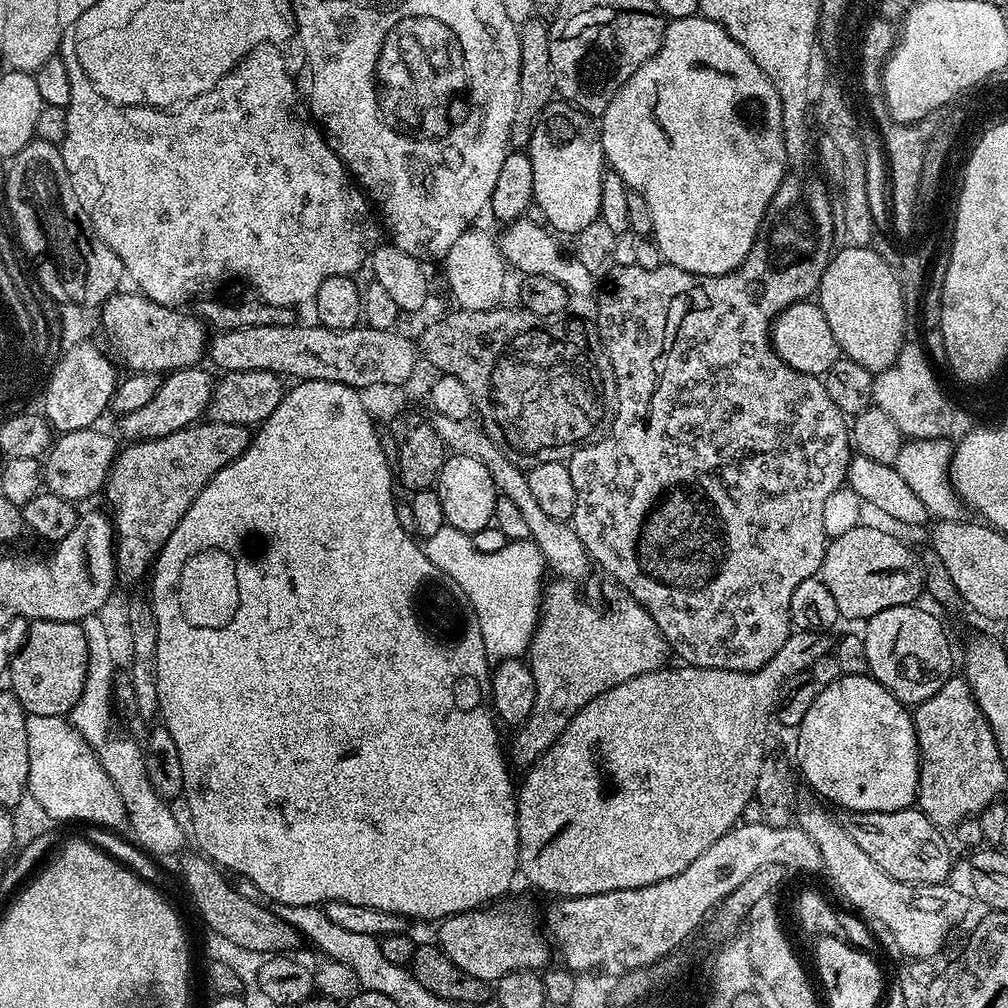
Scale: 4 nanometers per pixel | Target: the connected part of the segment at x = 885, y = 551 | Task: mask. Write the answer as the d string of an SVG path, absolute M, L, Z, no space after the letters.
M867 522L857 524L854 530L846 530L846 534L831 537L830 543L824 549L824 561L818 576L824 581L826 589L830 590L839 615L844 620L866 622L874 614L890 610L890 606L919 601L919 596L925 591L924 572L917 560L917 553L908 549L898 537L891 536L880 528L871 528Z

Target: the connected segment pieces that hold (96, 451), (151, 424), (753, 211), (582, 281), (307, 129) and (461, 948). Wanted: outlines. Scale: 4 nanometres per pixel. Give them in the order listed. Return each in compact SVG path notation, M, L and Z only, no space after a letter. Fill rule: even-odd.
M100 426L59 433L42 460L43 487L73 502L88 500L99 488L101 491L105 487L118 451L117 437L113 436L103 432Z
M197 366L180 368L177 372L167 373L163 377L158 394L150 398L146 406L138 410L130 410L130 414L119 417L121 432L119 435L121 437L124 435L123 439L128 442L153 440L197 423L208 411L208 403L212 401L214 387L213 377L208 377L202 369L203 367Z
M699 14L671 21L665 27L662 46L641 68L634 70L626 86L622 86L618 94L614 94L614 102L610 102L603 116L599 117L598 127L607 167L619 174L629 190L642 194L646 198L646 206L650 206L650 214L654 217L651 239L656 240L657 250L664 255L663 263L673 264L678 270L686 270L690 274L707 276L730 274L734 269L744 265L744 259L750 254L750 250L761 235L768 207L772 205L772 199L780 189L780 183L789 175L790 165L782 126L782 102L770 78L766 78L758 62L754 62L754 58L750 58L750 54L742 50L742 46L738 46L734 38L730 38L730 34L723 26Z
M526 219L511 221L507 225L508 228L504 233L499 233L498 243L500 245L500 253L504 255L505 261L509 265L512 264L524 276L545 276L546 278L554 278L554 282L562 282L562 286L568 292L569 297L584 300L587 296L595 297L598 292L597 277L590 274L590 270L586 270L586 266L582 266L582 262L578 262L575 255L568 254L564 256L564 252L560 249L560 244L555 235L548 228L542 226L534 226L534 222Z
M273 36L264 37L264 40L252 47L213 88L206 90L206 94L198 94L198 98L188 100L168 111L163 108L131 108L125 104L100 100L100 96L96 96L96 92L88 88L88 80L80 76L80 68L76 68L75 54L68 52L64 56L64 61L66 74L70 74L70 102L66 109L66 138L58 147L62 154L62 162L68 171L70 186L82 210L86 210L98 238L102 238L102 242L106 242L106 246L110 246L110 250L118 254L127 279L129 281L132 279L137 284L135 287L149 300L167 308L180 308L205 294L215 293L212 291L223 280L236 279L245 280L256 291L253 293L264 302L295 309L298 304L304 304L307 300L308 303L315 301L318 290L326 278L352 276L363 264L365 267L366 261L381 239L380 232L382 236L378 220L384 219L387 215L384 210L385 204L376 199L375 192L364 183L361 176L352 175L355 168L352 168L343 153L338 152L336 146L332 144L328 126L314 110L314 100L310 98L310 91L316 92L316 88L320 90L322 80L320 82L316 80L312 88L308 84L302 60L282 60L282 36L280 39L273 39ZM262 48L274 50L274 54L280 58L266 60L266 56L260 54L258 60L250 62L250 54L256 56L256 52L260 52Z
M485 906L471 912L459 912L456 916L446 916L439 921L438 947L444 951L446 958L450 958L450 962L454 962L458 970L466 970L466 974L474 974L474 978L489 982L500 980L506 974L518 970L543 969L549 963L549 941L542 932L540 937L539 930L522 913L496 907L500 906Z

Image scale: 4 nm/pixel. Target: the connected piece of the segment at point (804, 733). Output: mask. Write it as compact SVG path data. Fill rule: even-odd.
M841 675L840 679L835 680L834 683L823 685L819 694L814 698L814 706L810 706L810 710L806 710L806 718L802 718L799 728L795 729L794 736L796 736L796 758L794 757L794 760L798 765L799 775L802 777L803 783L805 780L821 796L821 798L819 797L821 801L830 800L837 804L837 809L846 812L893 812L911 808L917 803L916 791L920 785L920 751L916 741L916 722L913 713L900 703L900 699L894 693L873 680L871 675Z

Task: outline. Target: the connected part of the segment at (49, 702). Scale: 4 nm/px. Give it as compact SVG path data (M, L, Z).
M33 620L27 625L24 645L8 666L6 680L28 715L67 717L82 698L87 669L86 634L79 623Z

